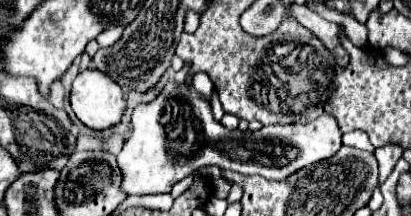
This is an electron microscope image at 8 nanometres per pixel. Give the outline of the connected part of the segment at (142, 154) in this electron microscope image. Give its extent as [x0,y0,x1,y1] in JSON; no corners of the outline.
[117,80,341,194]

